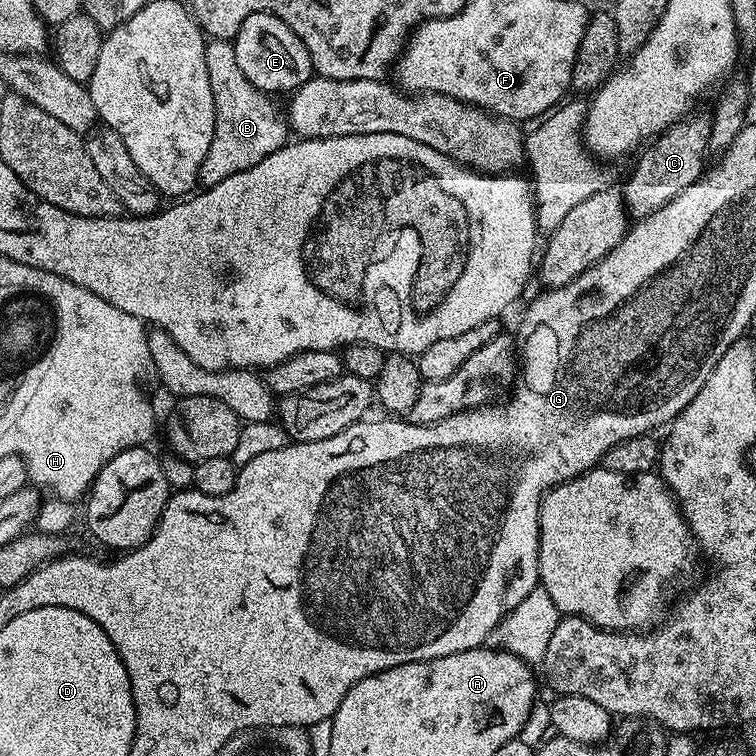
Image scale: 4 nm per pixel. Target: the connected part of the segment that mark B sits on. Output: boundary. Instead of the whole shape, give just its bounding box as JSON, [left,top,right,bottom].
[199,39,290,186]

